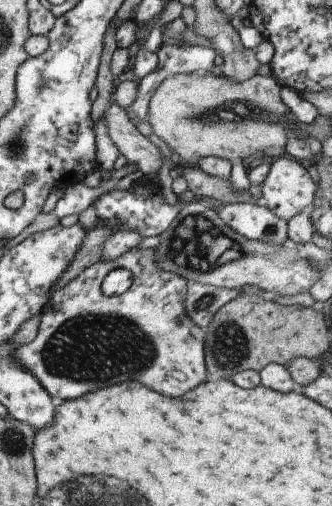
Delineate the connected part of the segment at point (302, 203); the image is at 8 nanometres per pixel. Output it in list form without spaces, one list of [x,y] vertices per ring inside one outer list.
[[[288,154],[272,163],[262,192],[264,205],[288,221],[301,214],[316,194],[315,182],[309,178],[304,162]]]

